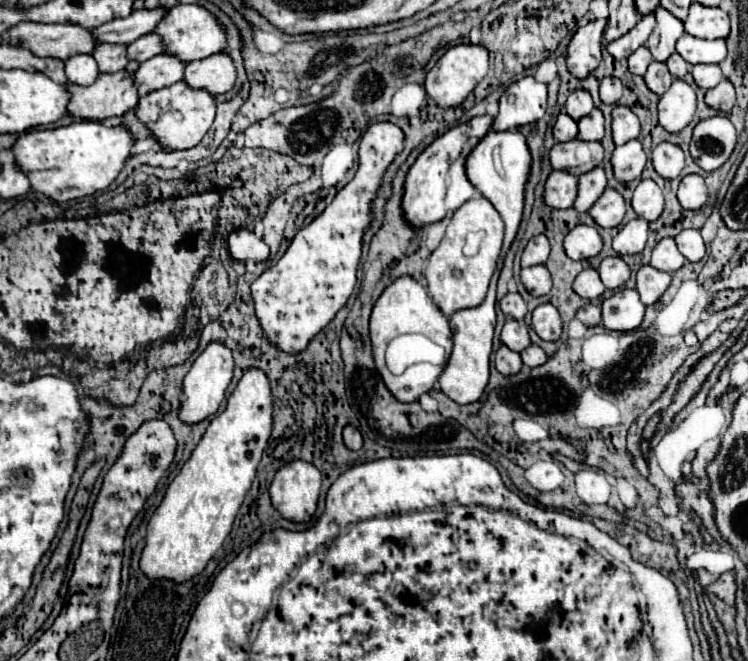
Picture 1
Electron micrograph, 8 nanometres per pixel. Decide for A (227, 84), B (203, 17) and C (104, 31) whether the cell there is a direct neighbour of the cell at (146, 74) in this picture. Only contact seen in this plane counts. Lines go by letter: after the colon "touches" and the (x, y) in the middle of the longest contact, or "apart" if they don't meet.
A: touches (184, 71)
B: touches (176, 56)
C: apart

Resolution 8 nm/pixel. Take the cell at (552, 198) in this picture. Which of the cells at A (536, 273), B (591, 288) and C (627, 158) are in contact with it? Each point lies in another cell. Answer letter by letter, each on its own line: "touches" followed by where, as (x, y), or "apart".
A: apart
B: apart
C: apart

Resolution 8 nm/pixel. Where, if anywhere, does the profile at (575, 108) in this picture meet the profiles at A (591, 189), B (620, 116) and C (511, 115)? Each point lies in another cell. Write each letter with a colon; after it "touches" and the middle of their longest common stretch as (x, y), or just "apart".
A: apart
B: apart
C: apart

